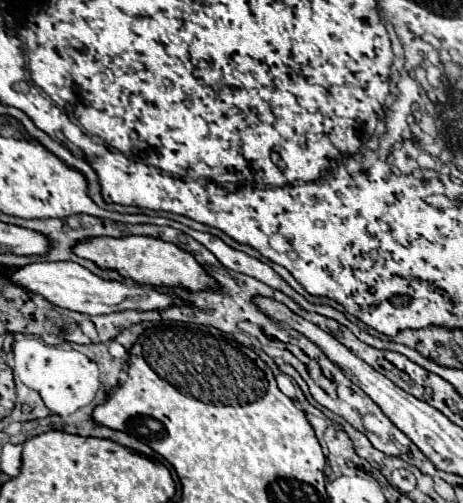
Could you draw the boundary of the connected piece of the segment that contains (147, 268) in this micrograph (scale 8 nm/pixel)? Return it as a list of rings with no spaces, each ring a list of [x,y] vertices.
[[[126,236],[126,238],[88,238],[74,246],[80,258],[88,258],[100,268],[116,268],[124,278],[132,278],[136,284],[150,286],[184,286],[188,290],[216,288],[216,282],[202,270],[196,258],[174,244],[162,242],[148,236]]]

